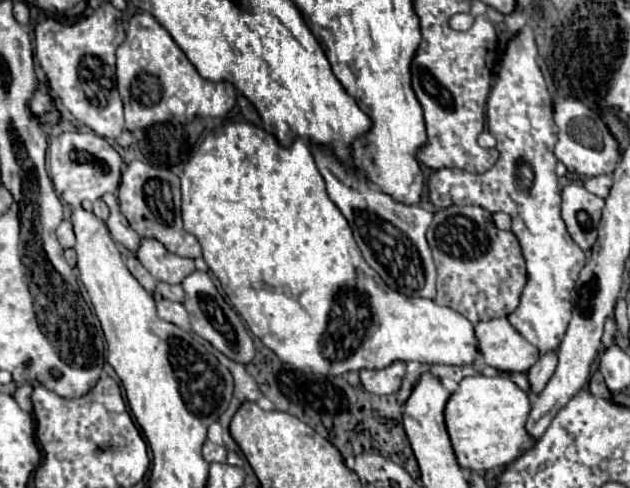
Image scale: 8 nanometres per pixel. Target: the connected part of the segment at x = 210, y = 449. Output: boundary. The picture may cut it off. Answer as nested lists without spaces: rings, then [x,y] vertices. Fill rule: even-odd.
[[[210,440],[204,444],[204,450],[202,450],[202,456],[206,462],[226,462],[226,446],[218,446],[218,444],[212,444]]]

